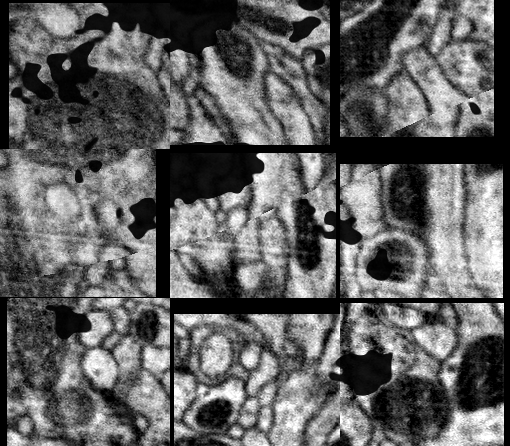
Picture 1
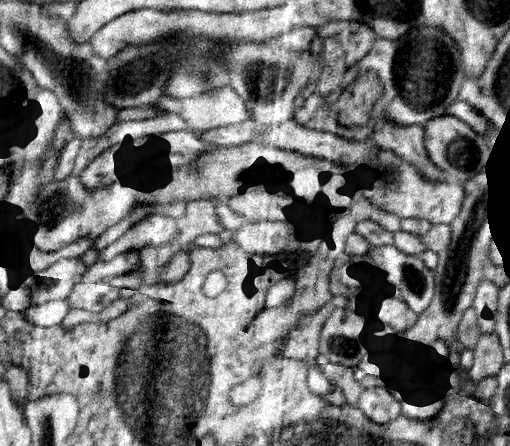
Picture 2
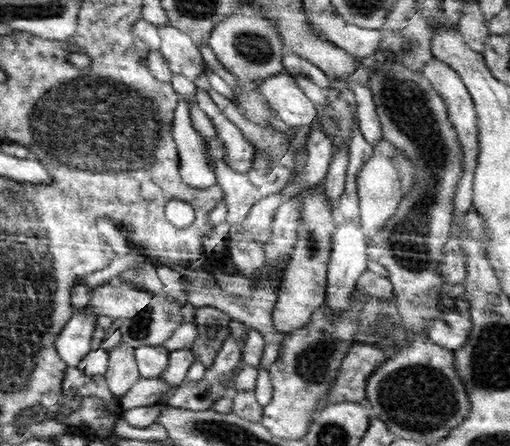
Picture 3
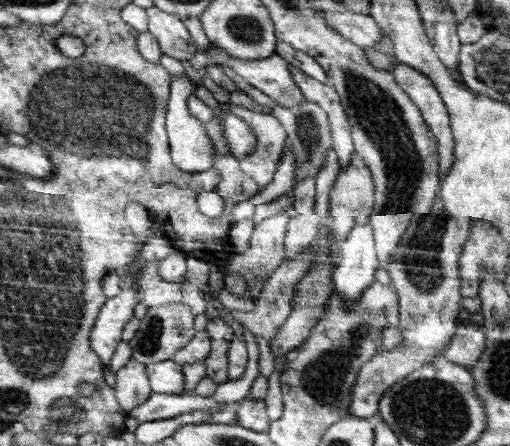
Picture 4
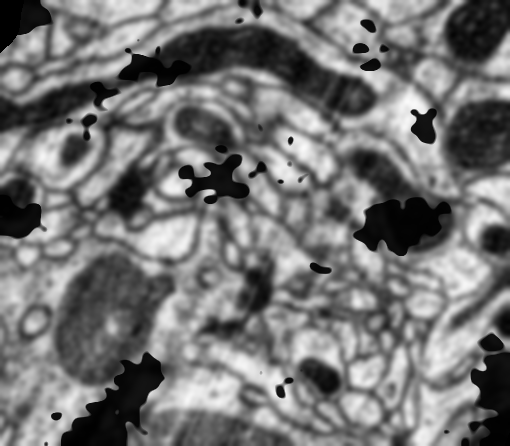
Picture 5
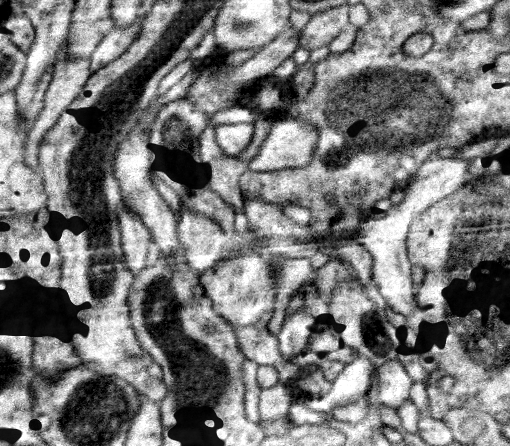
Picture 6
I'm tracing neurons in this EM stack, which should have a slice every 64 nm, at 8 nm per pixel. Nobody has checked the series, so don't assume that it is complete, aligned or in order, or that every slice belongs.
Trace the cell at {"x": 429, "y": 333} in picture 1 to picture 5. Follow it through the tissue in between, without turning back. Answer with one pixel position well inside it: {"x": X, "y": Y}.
{"x": 437, "y": 75}

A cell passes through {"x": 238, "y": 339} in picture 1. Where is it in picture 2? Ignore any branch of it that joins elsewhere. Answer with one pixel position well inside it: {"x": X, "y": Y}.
{"x": 337, "y": 288}

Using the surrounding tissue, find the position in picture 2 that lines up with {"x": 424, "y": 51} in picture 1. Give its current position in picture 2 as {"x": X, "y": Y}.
{"x": 74, "y": 15}

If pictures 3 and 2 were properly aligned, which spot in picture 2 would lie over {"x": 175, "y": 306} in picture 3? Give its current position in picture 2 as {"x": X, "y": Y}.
{"x": 328, "y": 310}

